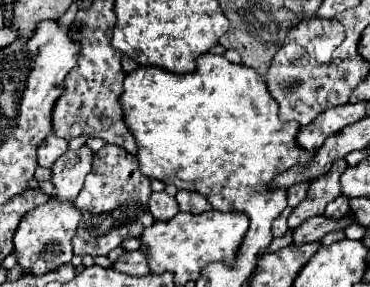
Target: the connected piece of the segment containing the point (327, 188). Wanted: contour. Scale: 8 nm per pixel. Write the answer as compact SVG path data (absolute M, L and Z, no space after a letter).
M337 159L327 175L321 175L319 179L311 181L307 197L297 205L297 209L293 209L293 213L289 217L289 227L291 229L299 227L305 219L311 219L315 215L323 215L325 213L327 203L341 195L339 177L343 175L345 169L347 169L347 161L345 159Z

